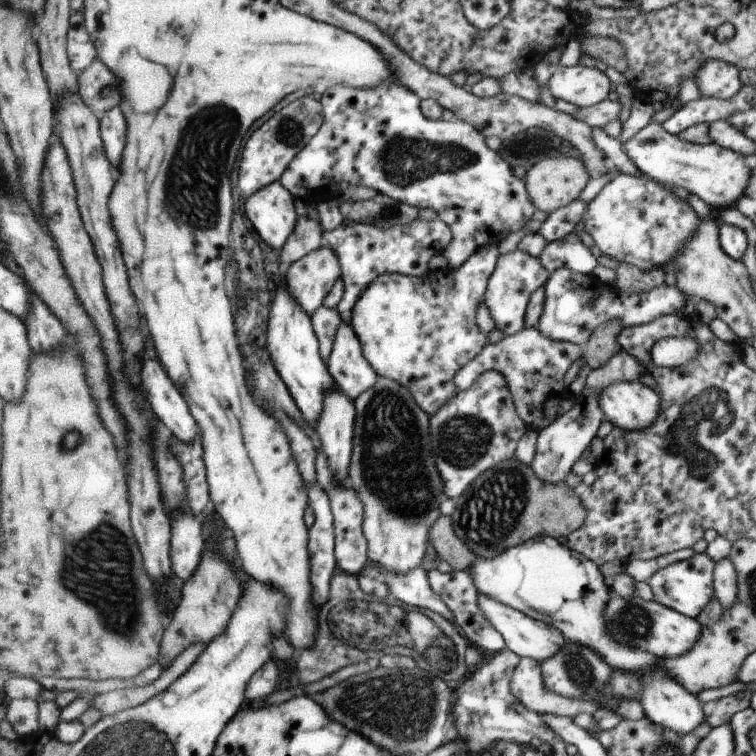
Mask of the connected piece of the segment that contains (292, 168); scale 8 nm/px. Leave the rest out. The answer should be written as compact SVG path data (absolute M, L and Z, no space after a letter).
M385 82L385 84L377 84L375 88L351 88L346 84L336 84L330 86L327 90L322 92L320 103L323 105L323 122L316 135L313 136L305 148L297 152L297 154L288 162L287 170L280 176L280 183L284 185L292 196L299 198L307 206L316 206L319 202L319 174L321 174L321 188L323 188L323 196L325 198L333 198L335 194L341 192L341 182L347 182L347 186L361 186L371 188L377 193L387 195L391 200L400 202L412 207L419 208L431 208L438 216L439 220L444 221L446 225L452 231L452 242L449 244L448 250L444 250L441 255L446 259L447 268L451 270L457 270L471 256L476 250L481 247L487 247L491 245L497 245L498 242L503 239L507 234L517 231L523 226L527 225L531 214L533 214L533 203L528 196L528 190L525 182L515 178L511 174L511 168L507 166L507 162L503 162L494 150L489 150L485 146L485 140L481 136L481 132L473 128L473 125L467 124L462 120L436 120L430 121L428 117L425 117L420 111L420 98L416 93L411 92L404 86L393 84L393 82Z

